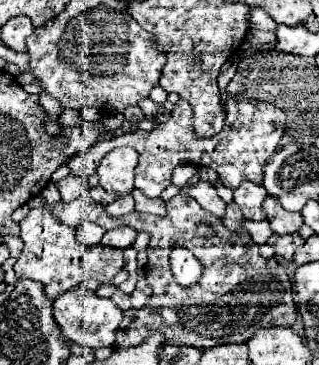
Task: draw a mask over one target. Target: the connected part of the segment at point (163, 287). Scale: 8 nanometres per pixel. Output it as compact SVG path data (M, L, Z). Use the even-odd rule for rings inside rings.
M87 193L77 197L71 203L59 201L53 207L53 213L59 221L71 227L79 227L83 221L99 223L103 229L113 229L117 225L131 225L135 231L147 231L151 235L147 247L147 267L145 277L153 295L149 303L141 309L129 309L123 313L123 321L117 329L115 347L133 347L141 345L149 333L165 333L165 341L173 345L191 345L191 347L217 347L225 343L247 343L261 327L281 325L291 327L297 319L297 307L293 301L291 281L281 263L275 259L263 259L259 247L253 243L249 233L235 235L229 231L221 219L213 217L193 201L187 193L179 193L167 201L167 215L153 217L143 213L129 213L127 217L113 219L107 215L105 207L93 201ZM213 221L215 237L205 239L195 233L195 223ZM171 247L187 247L203 263L203 275L197 285L183 289L175 283L169 271L169 251Z

